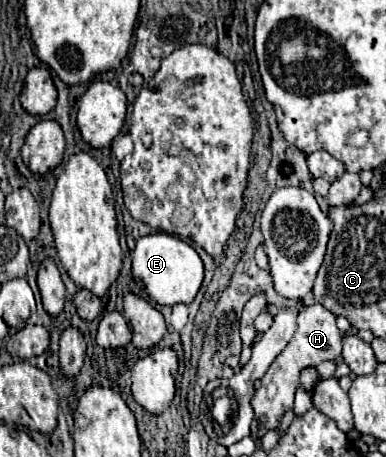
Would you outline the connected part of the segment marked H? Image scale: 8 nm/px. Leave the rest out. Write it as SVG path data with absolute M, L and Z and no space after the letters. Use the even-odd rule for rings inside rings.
M315 303L315 305L309 305L309 307L303 307L299 311L297 325L299 327L297 327L293 339L279 353L279 357L271 363L267 373L261 377L261 387L253 395L251 405L253 405L255 417L253 417L253 423L251 423L251 439L261 439L267 431L279 427L283 413L293 407L293 397L295 397L293 393L299 385L299 373L305 367L319 365L321 361L337 359L341 355L343 335L335 325L335 315L331 311L327 311L323 305Z

